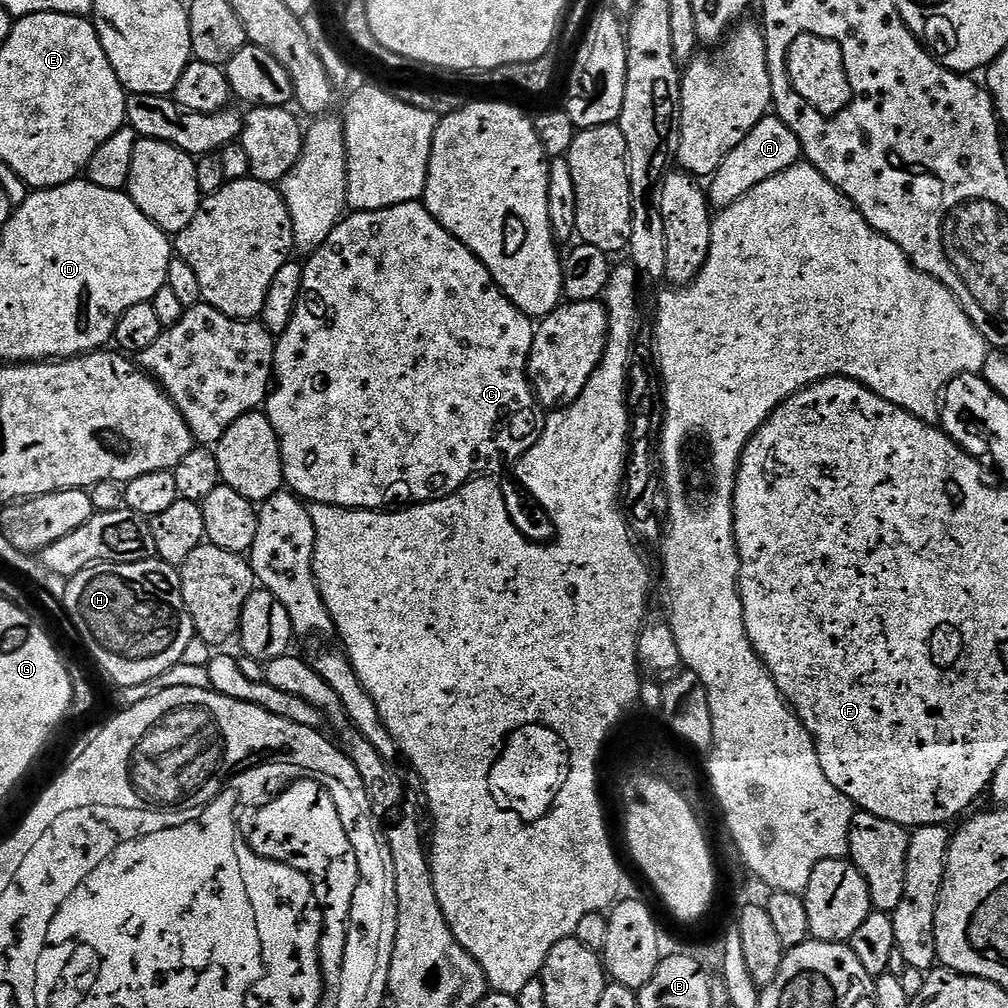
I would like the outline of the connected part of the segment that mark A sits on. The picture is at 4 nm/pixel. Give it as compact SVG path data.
M775 114L765 116L758 126L754 126L754 130L750 130L750 134L746 134L746 138L742 138L742 142L738 142L738 146L734 146L734 150L730 150L730 154L726 154L722 166L712 173L712 185L709 183L706 188L711 207L716 210L729 208L738 202L738 198L754 190L754 186L766 182L766 178L782 174L801 163L801 160L800 143L794 130L790 130L790 126L786 126L786 122L782 122Z

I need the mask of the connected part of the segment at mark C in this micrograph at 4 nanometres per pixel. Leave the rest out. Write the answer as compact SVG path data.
M423 203L399 204L398 206L390 206L382 210L374 210L373 212L352 212L345 215L340 223L330 234L330 238L326 238L318 251L311 253L307 257L304 264L304 277L302 278L302 290L300 297L296 303L296 309L292 315L292 321L286 331L276 340L276 363L274 365L274 387L271 389L270 395L266 401L266 415L268 421L274 426L276 437L280 443L280 457L282 458L282 466L284 467L284 482L291 491L305 501L312 504L332 504L336 508L371 508L373 510L388 510L393 506L411 506L414 504L423 504L430 500L440 500L443 496L454 494L462 485L467 484L469 480L479 477L481 474L496 474L492 472L500 472L503 468L511 469L516 461L521 460L526 454L526 450L530 450L530 446L534 446L534 442L538 442L538 438L544 429L544 421L546 412L541 407L539 400L528 378L528 356L531 353L532 337L534 333L534 324L527 314L518 311L504 292L497 286L496 279L492 277L486 265L484 265L469 248L458 238L454 238L444 229L441 224L436 221L424 207Z

